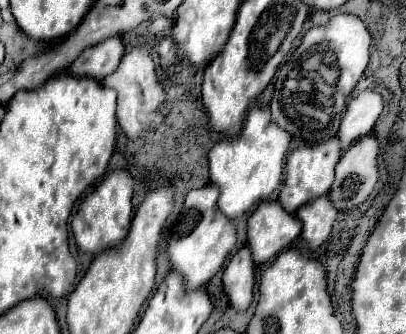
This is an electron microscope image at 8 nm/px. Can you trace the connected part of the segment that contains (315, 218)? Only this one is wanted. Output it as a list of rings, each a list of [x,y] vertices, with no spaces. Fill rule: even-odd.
[[[319,197],[299,207],[295,215],[303,223],[301,237],[311,249],[317,249],[331,233],[331,227],[337,217],[337,209],[331,207],[331,201],[327,197]]]

